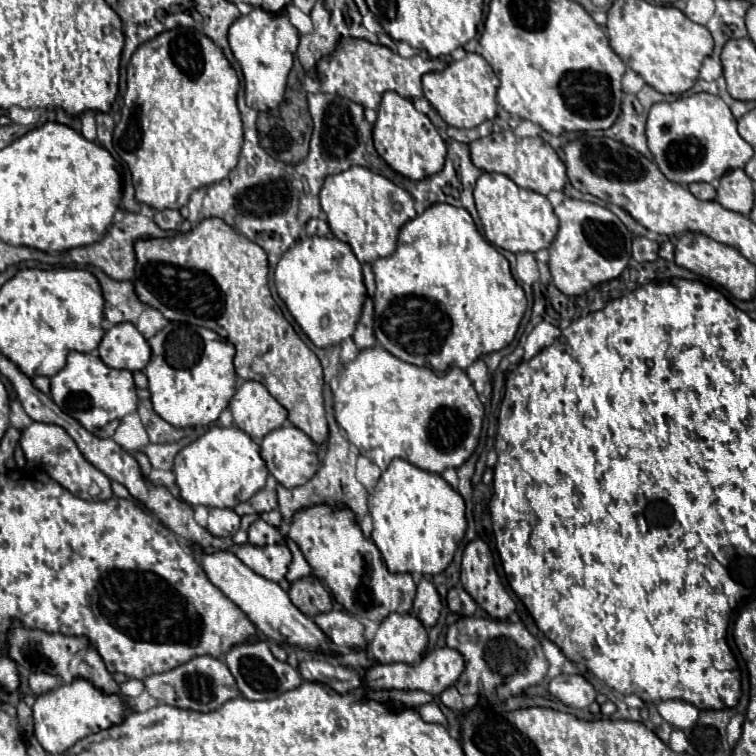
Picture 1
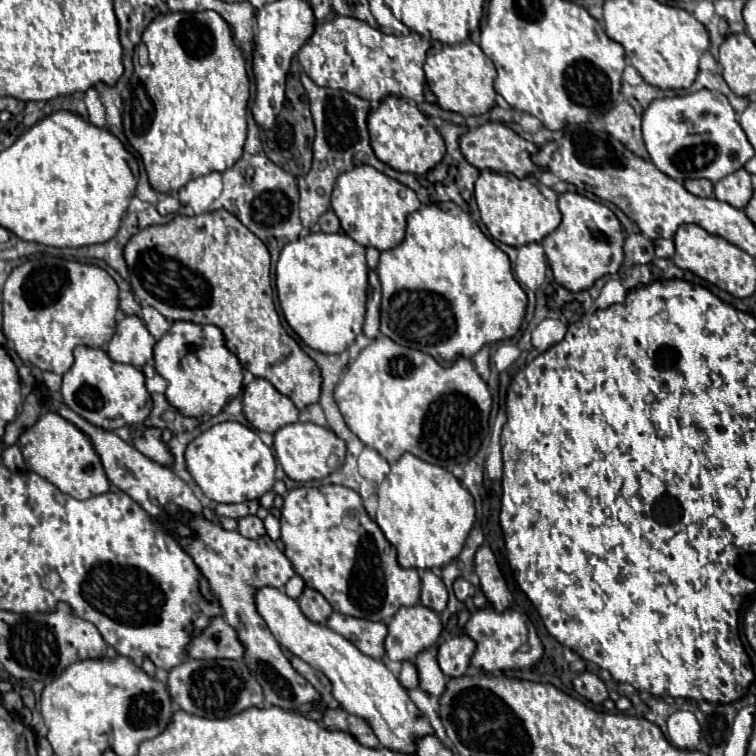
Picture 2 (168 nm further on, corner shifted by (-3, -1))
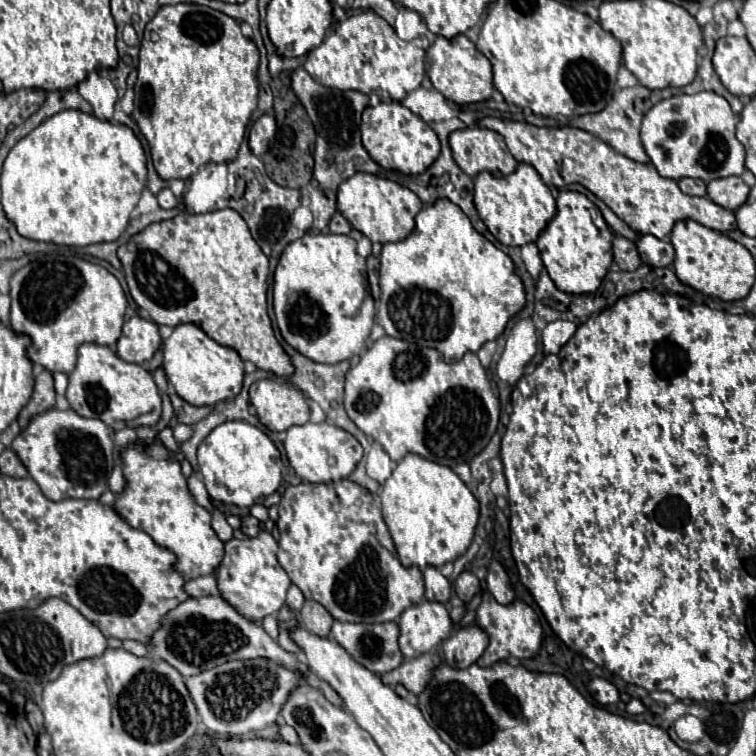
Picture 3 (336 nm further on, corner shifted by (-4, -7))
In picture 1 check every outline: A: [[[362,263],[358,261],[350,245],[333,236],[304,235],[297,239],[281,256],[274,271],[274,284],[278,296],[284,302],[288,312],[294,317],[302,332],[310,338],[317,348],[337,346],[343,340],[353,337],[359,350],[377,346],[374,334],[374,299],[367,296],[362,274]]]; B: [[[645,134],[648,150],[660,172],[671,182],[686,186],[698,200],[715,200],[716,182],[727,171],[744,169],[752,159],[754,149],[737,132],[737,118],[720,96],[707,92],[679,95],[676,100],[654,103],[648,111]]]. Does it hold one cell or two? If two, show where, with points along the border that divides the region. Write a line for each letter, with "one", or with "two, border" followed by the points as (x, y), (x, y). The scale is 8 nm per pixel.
A: two, border (367, 296), (362, 304), (360, 317), (355, 325), (353, 336)
B: two, border (715, 184), (706, 181), (696, 181), (686, 186)

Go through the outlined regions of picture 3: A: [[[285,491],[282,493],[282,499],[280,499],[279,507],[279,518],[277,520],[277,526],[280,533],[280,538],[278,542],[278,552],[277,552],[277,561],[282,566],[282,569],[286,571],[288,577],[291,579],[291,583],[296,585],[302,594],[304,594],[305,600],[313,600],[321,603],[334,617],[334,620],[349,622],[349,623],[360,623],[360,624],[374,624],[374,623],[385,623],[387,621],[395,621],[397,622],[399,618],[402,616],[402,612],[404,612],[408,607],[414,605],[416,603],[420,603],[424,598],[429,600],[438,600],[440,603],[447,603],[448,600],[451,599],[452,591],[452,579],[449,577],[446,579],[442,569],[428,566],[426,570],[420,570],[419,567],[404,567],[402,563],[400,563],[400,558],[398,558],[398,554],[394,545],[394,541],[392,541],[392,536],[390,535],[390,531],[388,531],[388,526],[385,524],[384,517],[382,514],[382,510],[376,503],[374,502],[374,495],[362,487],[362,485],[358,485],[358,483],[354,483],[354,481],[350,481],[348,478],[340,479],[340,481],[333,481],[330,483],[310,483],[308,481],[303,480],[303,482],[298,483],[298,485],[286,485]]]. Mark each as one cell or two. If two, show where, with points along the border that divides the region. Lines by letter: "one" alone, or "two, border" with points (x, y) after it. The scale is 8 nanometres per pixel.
A: two, border (423, 570), (422, 578), (424, 580), (425, 597)

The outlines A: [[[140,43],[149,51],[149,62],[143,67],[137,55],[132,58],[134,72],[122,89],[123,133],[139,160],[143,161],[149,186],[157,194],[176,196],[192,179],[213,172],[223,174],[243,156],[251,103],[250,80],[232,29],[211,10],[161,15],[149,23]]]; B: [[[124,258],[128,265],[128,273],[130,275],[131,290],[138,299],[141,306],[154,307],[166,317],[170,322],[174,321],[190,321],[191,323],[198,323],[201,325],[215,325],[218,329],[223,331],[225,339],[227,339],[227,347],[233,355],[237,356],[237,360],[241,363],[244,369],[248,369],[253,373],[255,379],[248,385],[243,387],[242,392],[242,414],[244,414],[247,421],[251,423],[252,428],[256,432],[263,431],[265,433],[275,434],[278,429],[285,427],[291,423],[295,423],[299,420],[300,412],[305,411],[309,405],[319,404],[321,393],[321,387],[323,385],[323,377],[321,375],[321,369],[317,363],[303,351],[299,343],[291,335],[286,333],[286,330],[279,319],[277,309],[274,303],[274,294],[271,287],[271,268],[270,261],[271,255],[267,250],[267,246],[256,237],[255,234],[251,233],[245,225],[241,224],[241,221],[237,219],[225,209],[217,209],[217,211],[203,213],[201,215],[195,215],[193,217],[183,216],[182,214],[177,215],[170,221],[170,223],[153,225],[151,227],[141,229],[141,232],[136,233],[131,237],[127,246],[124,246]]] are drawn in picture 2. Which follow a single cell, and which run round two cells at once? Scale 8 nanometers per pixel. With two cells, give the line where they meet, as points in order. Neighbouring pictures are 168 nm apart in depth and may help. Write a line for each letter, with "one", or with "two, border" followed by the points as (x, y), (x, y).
A: one
B: two, border (256, 378), (260, 377), (268, 380), (300, 411)

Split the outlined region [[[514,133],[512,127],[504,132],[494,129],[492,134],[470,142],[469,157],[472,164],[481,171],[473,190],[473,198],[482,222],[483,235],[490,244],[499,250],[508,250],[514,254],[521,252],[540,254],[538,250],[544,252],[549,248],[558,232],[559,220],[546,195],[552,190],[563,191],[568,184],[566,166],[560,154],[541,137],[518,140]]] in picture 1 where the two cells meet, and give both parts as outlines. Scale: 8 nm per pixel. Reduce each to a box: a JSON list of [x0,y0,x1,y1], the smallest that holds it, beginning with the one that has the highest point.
[[468,127,568,195],[473,171,559,254]]

